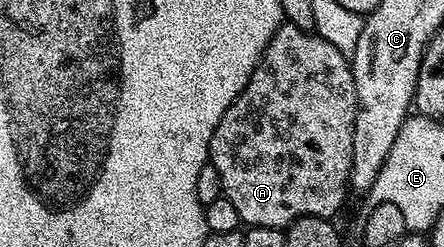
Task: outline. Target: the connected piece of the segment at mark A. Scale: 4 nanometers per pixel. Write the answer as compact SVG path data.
M287 21L281 23L279 29L274 33L270 45L264 50L260 64L254 69L248 84L244 86L244 92L232 102L230 109L226 109L222 121L218 121L218 129L214 129L214 137L210 137L208 146L208 158L214 165L214 169L218 169L220 174L220 190L223 198L230 200L234 204L234 209L238 209L241 224L248 227L287 229L296 219L307 215L317 215L323 219L336 217L340 206L344 203L344 198L350 195L348 178L352 172L354 125L356 124L357 110L356 82L349 56L345 52L339 51L335 45L326 41L321 35L298 29L298 25Z

